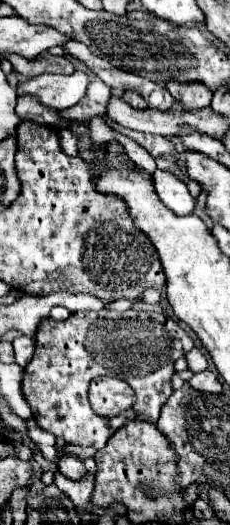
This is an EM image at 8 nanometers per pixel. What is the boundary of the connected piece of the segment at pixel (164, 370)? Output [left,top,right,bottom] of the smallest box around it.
[24,311,194,449]

